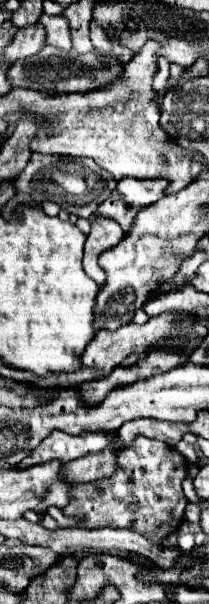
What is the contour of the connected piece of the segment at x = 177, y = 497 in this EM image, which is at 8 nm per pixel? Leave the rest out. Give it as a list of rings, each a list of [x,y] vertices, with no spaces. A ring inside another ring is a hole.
[[[138,435],[130,447],[118,449],[118,471],[102,481],[88,483],[84,487],[72,487],[70,503],[62,509],[64,515],[84,519],[82,527],[98,529],[130,529],[146,537],[176,533],[184,521],[186,495],[182,493],[182,481],[188,477],[188,463],[174,451],[174,447]]]

